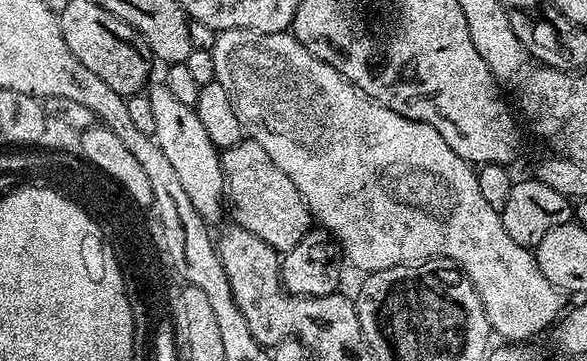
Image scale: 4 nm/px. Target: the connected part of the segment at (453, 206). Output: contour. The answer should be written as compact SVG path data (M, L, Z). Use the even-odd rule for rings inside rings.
M223 29L214 36L213 47L211 50L215 59L215 79L227 91L227 96L231 98L231 107L235 107L235 115L239 119L244 136L251 141L257 141L267 155L295 183L299 195L304 199L305 206L309 208L310 214L314 218L321 220L321 225L325 229L333 232L335 240L341 244L341 249L345 252L345 257L357 269L362 269L362 274L368 275L375 271L383 271L391 267L400 265L415 265L423 261L432 261L434 259L444 259L452 263L468 277L469 281L475 287L475 291L481 300L483 311L489 320L490 330L497 333L509 343L525 343L536 333L543 329L548 330L566 312L567 300L566 294L560 289L556 289L547 279L543 279L543 273L539 271L537 259L533 249L523 247L507 235L507 227L503 227L500 212L483 199L483 194L479 192L479 179L475 172L474 166L468 161L463 160L451 147L447 147L443 135L435 131L427 123L419 123L415 119L407 119L387 107L383 107L373 97L368 97L359 87L355 87L339 71L311 55L307 47L303 47L293 36L292 32L284 33L256 33L250 29Z

